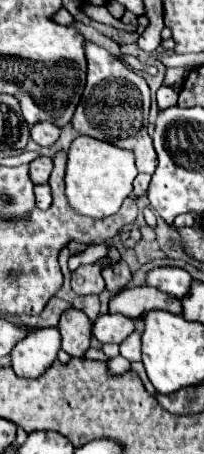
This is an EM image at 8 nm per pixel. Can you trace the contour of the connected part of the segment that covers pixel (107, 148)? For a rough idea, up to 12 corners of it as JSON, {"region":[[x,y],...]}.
{"region":[[79,135],[65,197],[79,215],[115,215],[133,191],[133,153]]}

